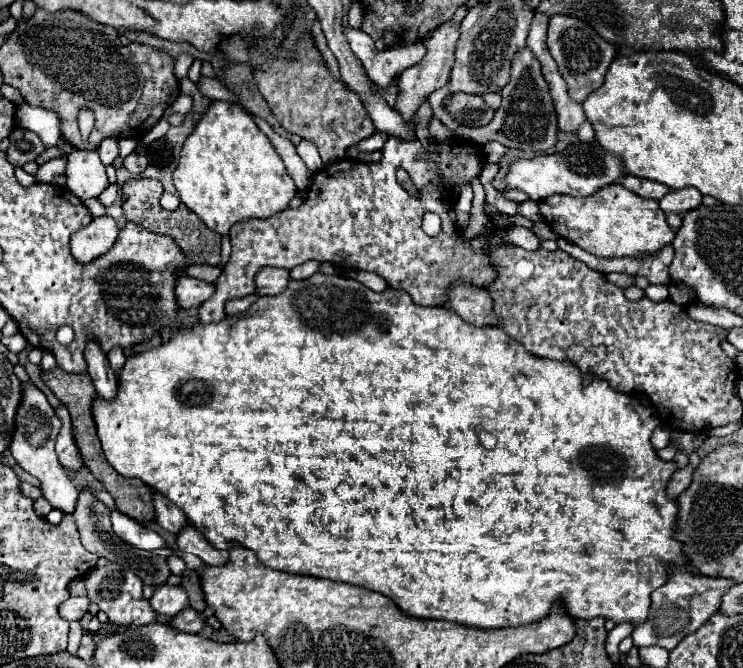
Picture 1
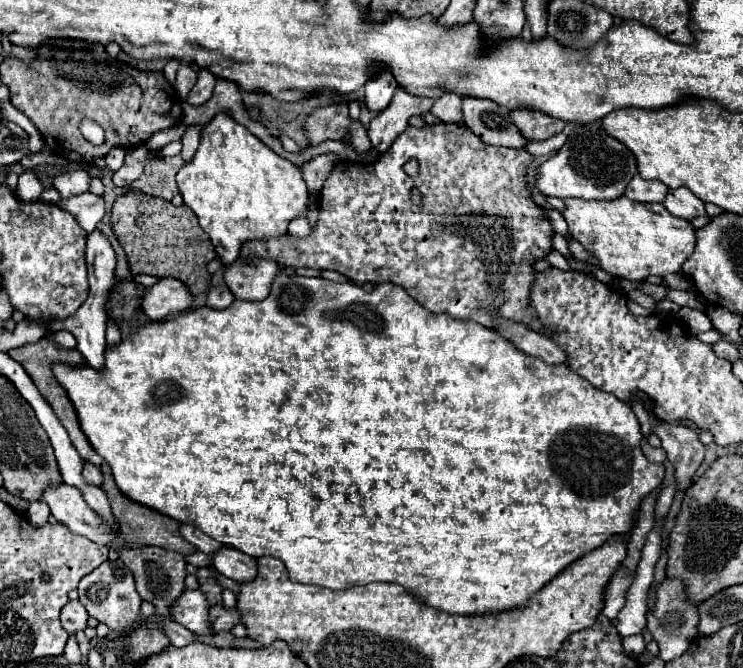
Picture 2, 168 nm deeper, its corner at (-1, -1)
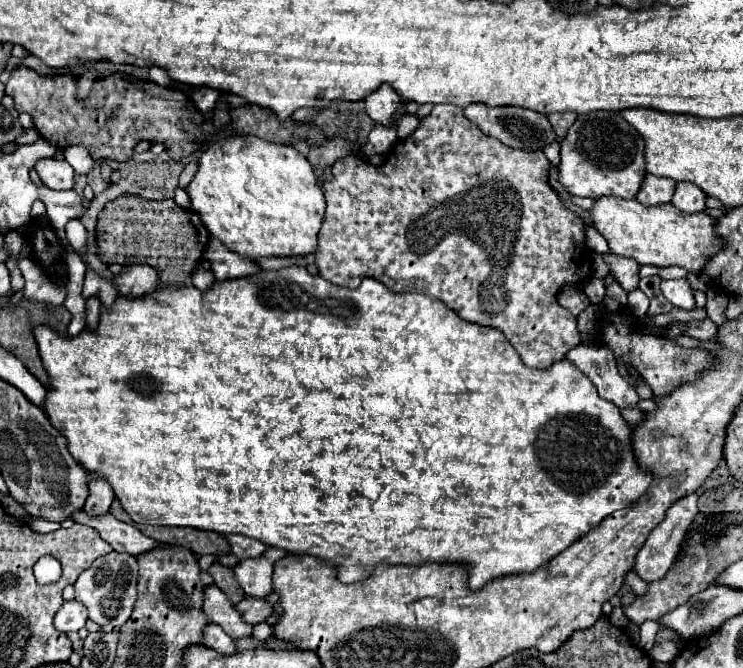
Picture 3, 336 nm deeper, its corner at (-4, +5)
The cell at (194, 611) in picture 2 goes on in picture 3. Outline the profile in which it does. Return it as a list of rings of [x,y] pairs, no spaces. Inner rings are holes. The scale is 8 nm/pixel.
[[[218,586],[206,588],[204,594],[204,612],[214,624],[222,626],[232,638],[252,638],[252,624],[244,622],[242,614]]]

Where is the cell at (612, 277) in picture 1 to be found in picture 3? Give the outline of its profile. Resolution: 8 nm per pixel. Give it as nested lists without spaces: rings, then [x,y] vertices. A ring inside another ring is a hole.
[[[664,280],[662,282],[662,294],[676,308],[692,310],[696,306],[694,304],[694,292],[692,292],[688,280]]]

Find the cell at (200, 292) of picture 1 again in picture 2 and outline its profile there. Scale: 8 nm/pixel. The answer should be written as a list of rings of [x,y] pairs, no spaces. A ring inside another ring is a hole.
[[[161,278],[155,286],[145,292],[143,310],[151,320],[165,320],[177,312],[189,310],[193,304],[193,294],[181,280]]]

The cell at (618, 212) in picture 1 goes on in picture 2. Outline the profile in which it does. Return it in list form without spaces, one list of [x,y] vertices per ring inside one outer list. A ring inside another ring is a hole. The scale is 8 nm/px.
[[[619,196],[617,200],[567,198],[565,210],[561,214],[569,226],[569,234],[575,240],[579,240],[589,254],[595,256],[599,268],[603,268],[605,272],[609,272],[617,278],[641,282],[651,274],[667,276],[671,272],[679,272],[681,264],[695,250],[695,228],[689,224],[689,220],[669,214],[663,204],[637,204],[637,202],[629,200],[627,196]]]

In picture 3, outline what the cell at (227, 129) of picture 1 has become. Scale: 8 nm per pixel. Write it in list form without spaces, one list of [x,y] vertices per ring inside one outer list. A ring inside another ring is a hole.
[[[225,136],[219,142],[202,152],[198,172],[186,190],[194,212],[202,218],[208,232],[228,250],[246,258],[312,254],[318,246],[316,234],[324,218],[326,202],[310,162],[294,146],[272,144],[256,136]]]

